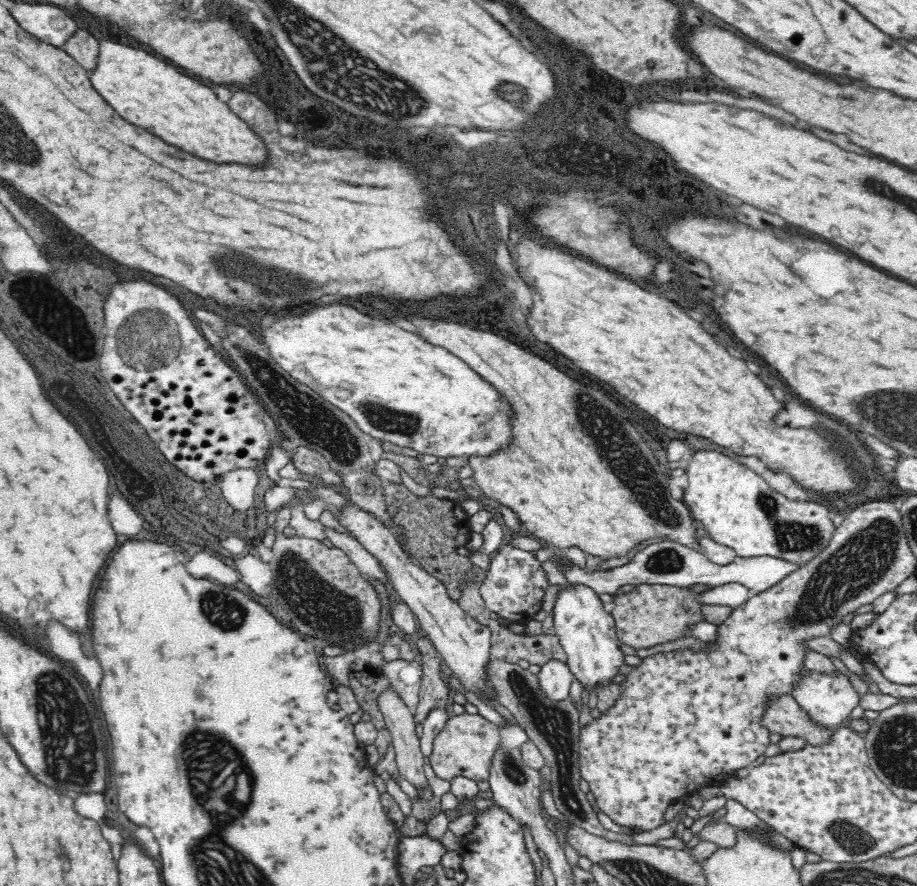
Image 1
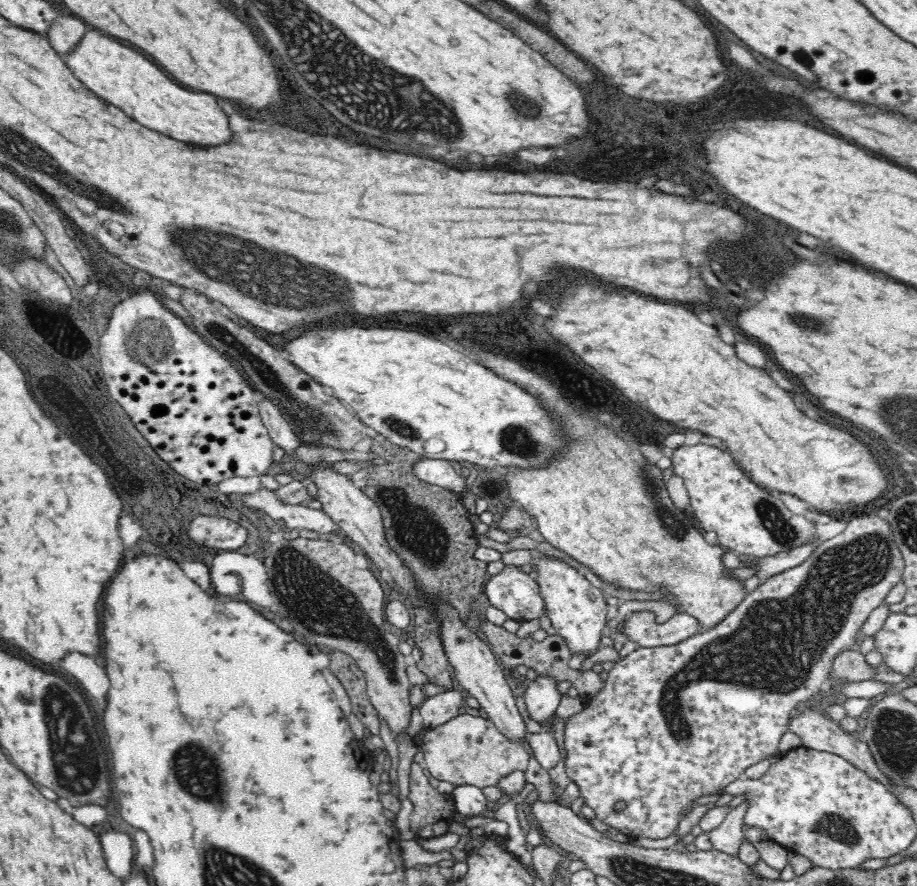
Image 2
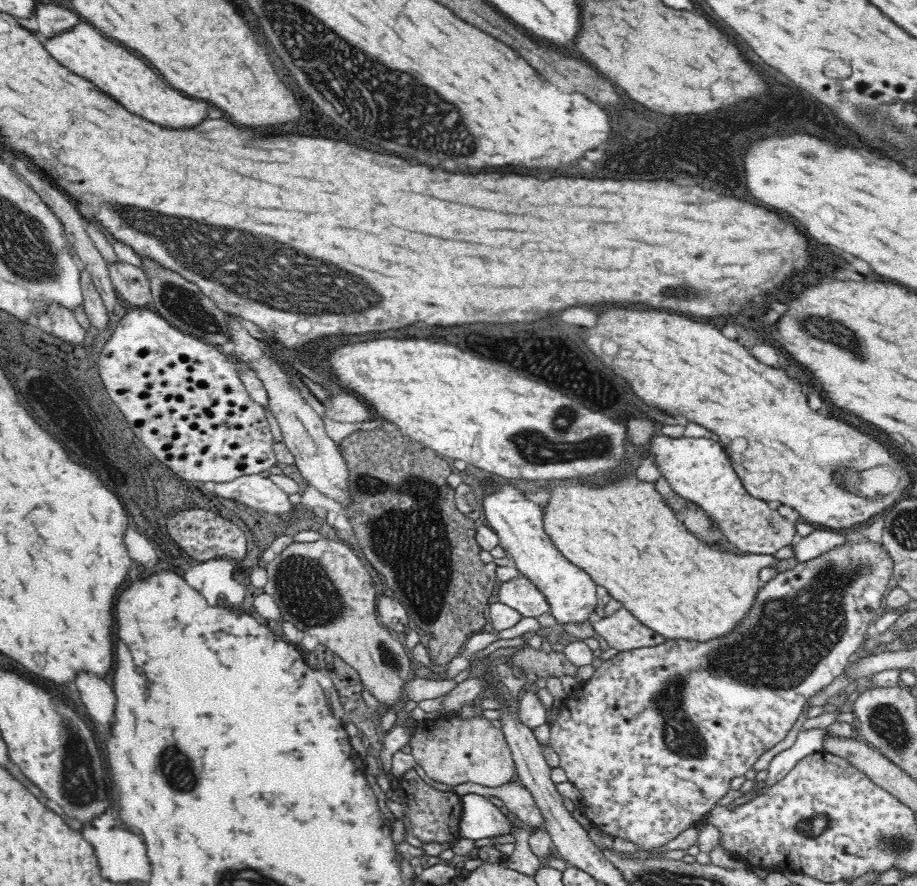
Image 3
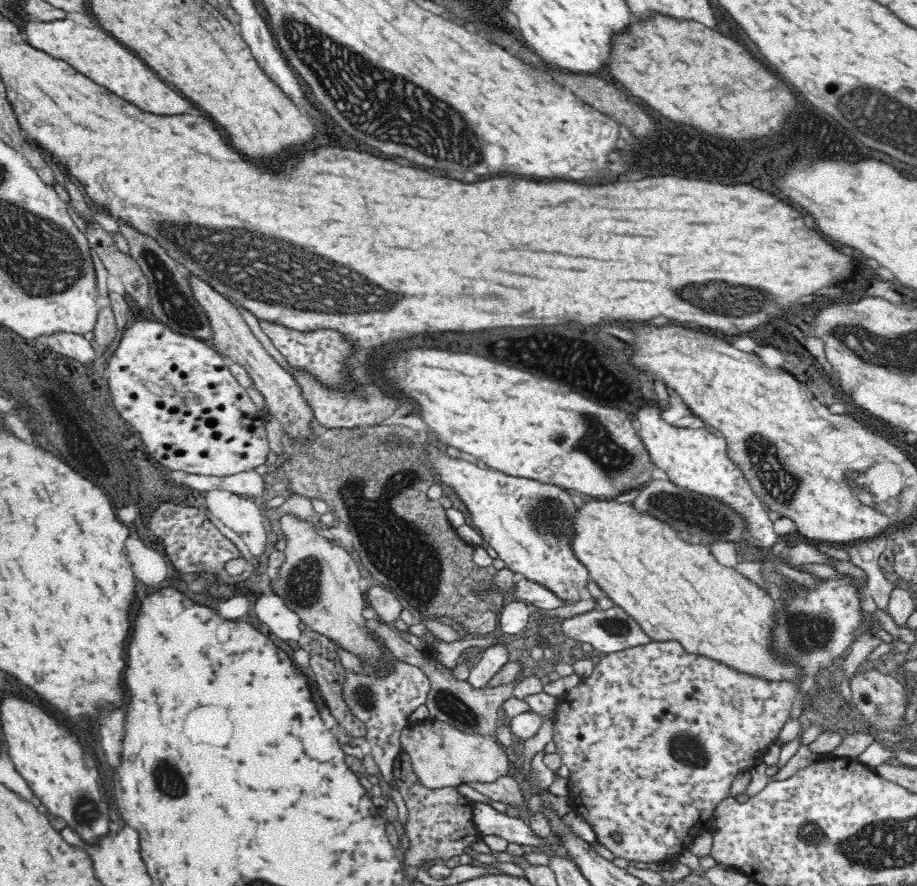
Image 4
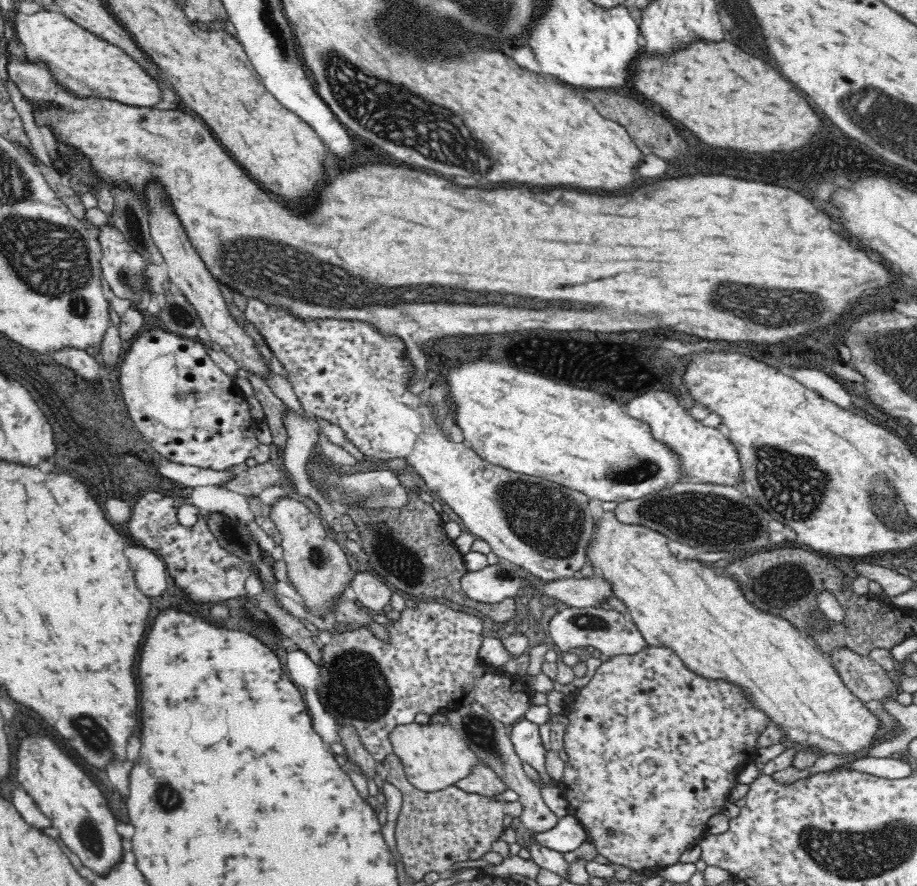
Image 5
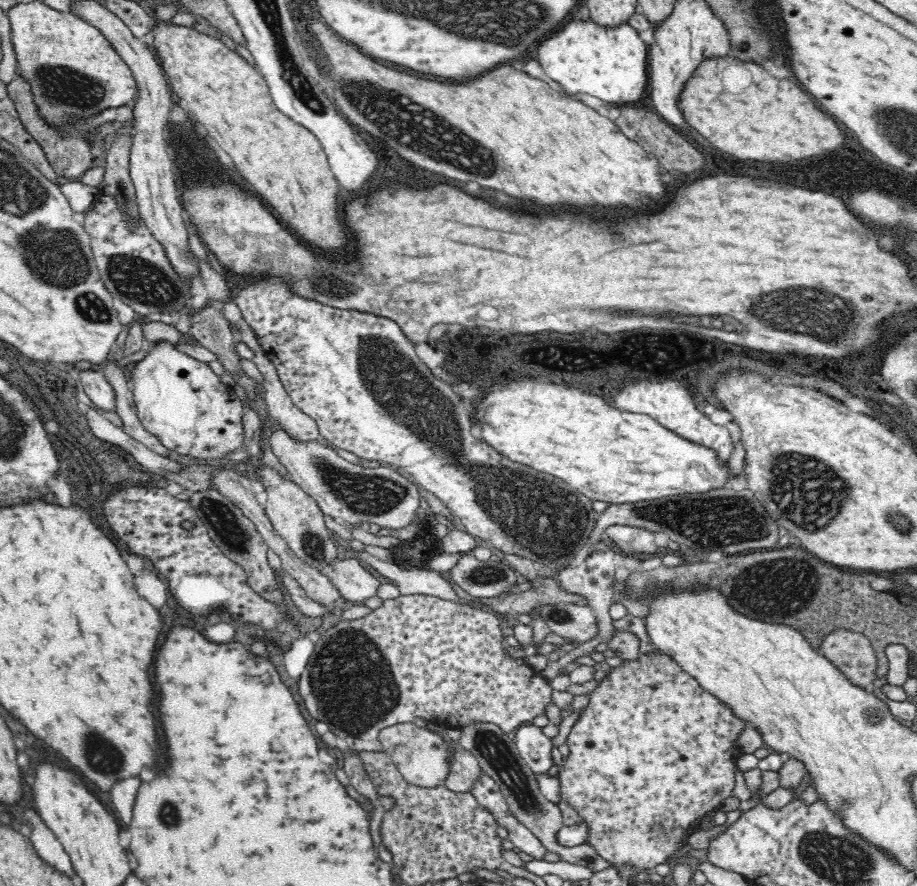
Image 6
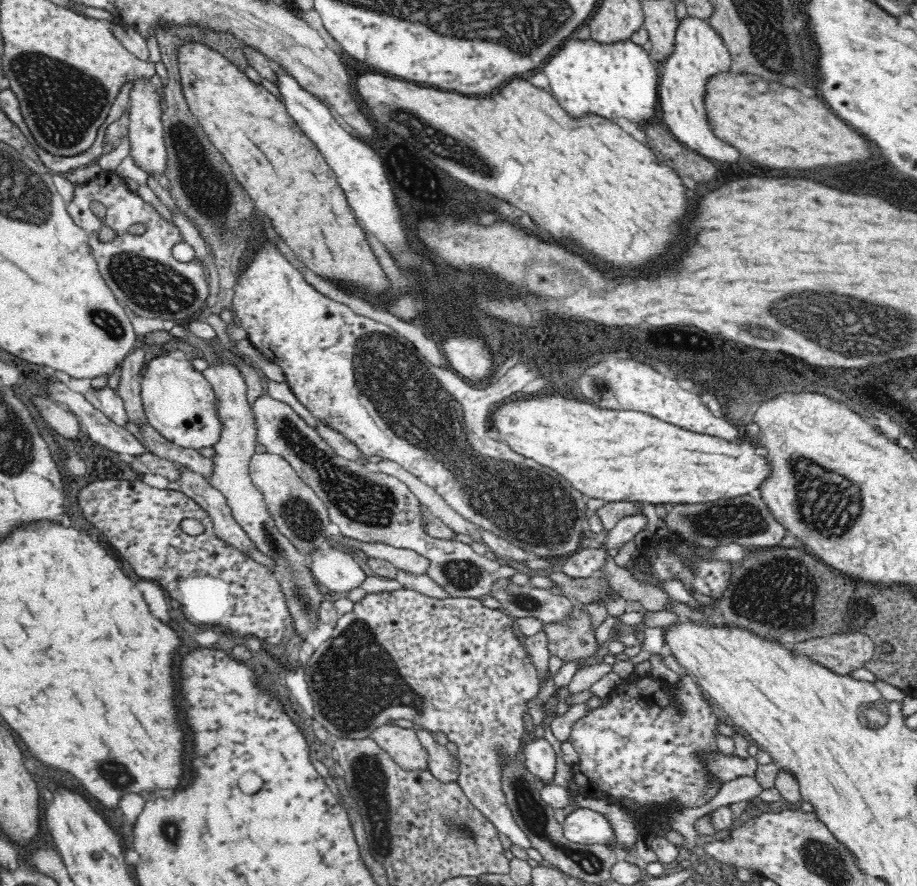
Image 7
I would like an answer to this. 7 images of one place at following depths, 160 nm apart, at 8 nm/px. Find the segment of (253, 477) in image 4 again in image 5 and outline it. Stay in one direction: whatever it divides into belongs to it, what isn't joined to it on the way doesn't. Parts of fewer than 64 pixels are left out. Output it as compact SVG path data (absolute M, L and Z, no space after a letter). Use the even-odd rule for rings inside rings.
M167 461L157 465L159 474L170 478L173 482L180 482L186 486L218 486L226 480L232 478L230 471L217 471L210 468L200 468L197 466L178 464L174 461Z

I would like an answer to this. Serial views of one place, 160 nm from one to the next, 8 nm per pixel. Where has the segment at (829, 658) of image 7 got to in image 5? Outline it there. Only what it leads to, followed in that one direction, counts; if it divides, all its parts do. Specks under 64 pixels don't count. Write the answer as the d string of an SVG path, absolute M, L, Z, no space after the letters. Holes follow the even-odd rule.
M848 646L834 648L829 654L830 661L842 677L844 684L862 702L882 701L890 696L894 688L884 668L870 655L858 654Z

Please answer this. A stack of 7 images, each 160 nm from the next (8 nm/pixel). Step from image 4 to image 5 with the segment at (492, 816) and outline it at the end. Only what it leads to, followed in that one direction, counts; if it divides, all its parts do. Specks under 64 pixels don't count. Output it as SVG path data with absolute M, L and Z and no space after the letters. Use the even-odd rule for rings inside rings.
M571 815L562 818L557 826L548 832L534 833L534 840L538 844L562 854L577 850L587 839L584 828Z

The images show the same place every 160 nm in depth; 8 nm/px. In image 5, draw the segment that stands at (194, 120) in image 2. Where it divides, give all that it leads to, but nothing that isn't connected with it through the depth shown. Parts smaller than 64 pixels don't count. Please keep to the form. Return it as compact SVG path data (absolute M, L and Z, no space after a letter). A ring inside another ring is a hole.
M46 11L26 14L17 12L14 18L15 34L24 45L26 61L30 63L44 63L54 79L54 83L72 93L78 99L98 97L120 102L134 108L150 108L162 102L162 91L158 83L131 56L126 55L122 49L102 40L98 35L81 27L77 22L70 20L64 13Z

